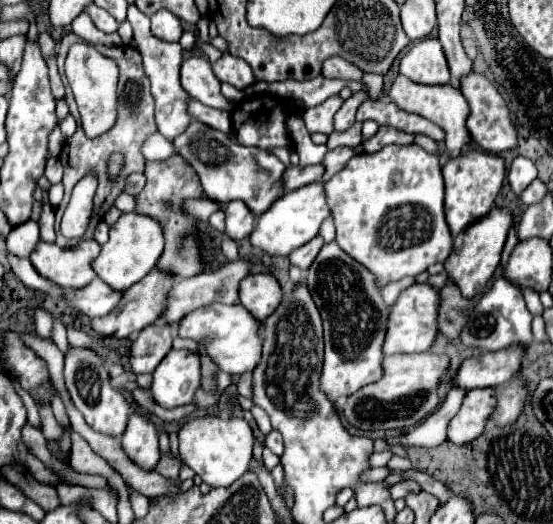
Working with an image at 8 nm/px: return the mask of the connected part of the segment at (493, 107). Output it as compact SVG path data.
M470 73L462 79L462 93L470 103L470 119L468 119L468 129L472 133L472 137L476 139L476 143L486 151L486 153L502 153L502 151L510 151L518 145L518 133L516 127L510 119L510 111L502 99L502 95L498 93L498 89L482 75L478 73Z

